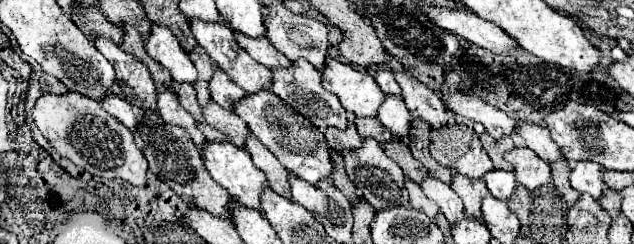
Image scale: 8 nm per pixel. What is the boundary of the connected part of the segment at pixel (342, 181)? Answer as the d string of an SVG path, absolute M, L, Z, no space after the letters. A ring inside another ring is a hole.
M331 149L331 157L333 157L333 177L331 177L331 179L333 179L335 187L341 189L341 191L345 193L345 197L347 197L351 203L355 203L359 197L357 197L357 193L355 193L355 185L349 181L347 173L345 173L341 153L335 151L335 149Z

